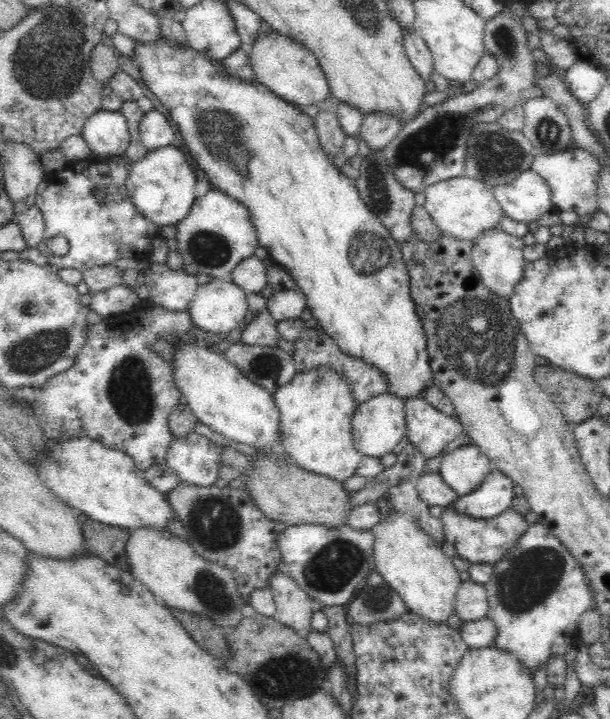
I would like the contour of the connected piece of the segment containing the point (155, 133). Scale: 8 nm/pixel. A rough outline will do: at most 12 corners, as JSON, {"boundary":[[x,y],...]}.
{"boundary":[[154,108],[139,123],[149,152],[174,142],[174,125]]}

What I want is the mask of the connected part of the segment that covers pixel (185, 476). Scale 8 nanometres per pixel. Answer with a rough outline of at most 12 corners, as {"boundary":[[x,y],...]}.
{"boundary":[[194,430],[165,465],[182,483],[214,486],[222,447]]}

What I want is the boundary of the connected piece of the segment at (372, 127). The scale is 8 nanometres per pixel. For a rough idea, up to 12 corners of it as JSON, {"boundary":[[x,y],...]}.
{"boundary":[[384,111],[363,116],[359,135],[382,150],[403,127]]}

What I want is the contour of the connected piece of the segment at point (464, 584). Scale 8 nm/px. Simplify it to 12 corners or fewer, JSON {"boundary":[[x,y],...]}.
{"boundary":[[472,579],[456,592],[454,612],[466,623],[488,614],[486,587]]}

